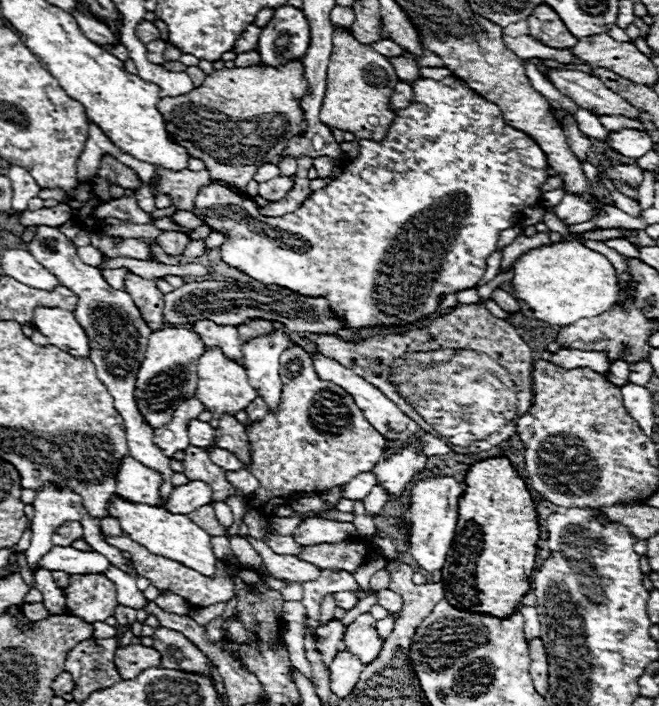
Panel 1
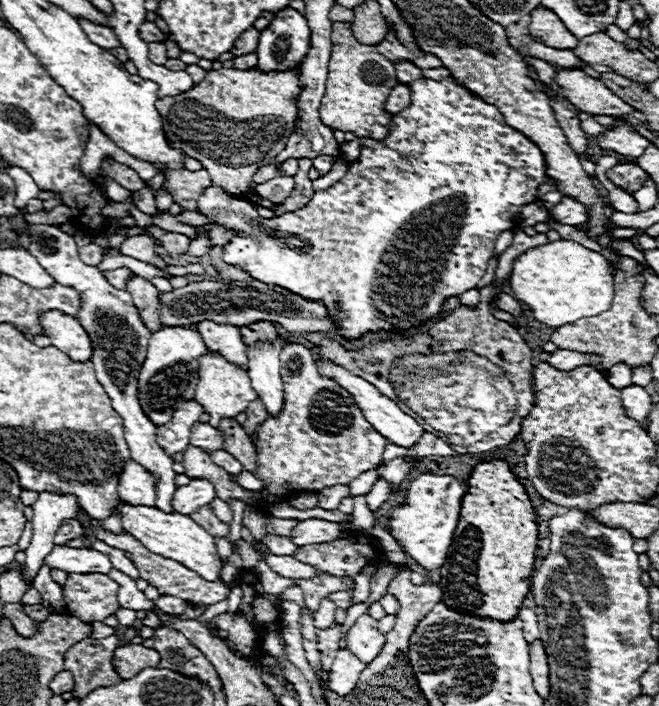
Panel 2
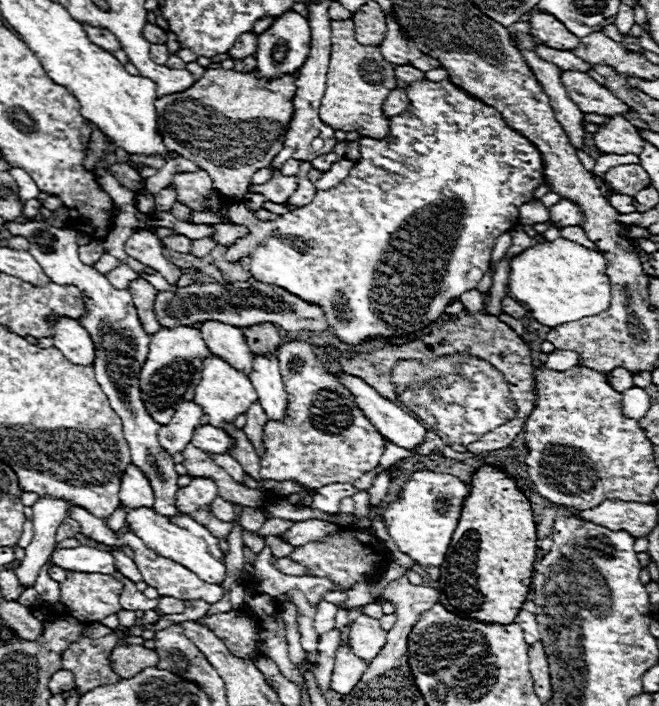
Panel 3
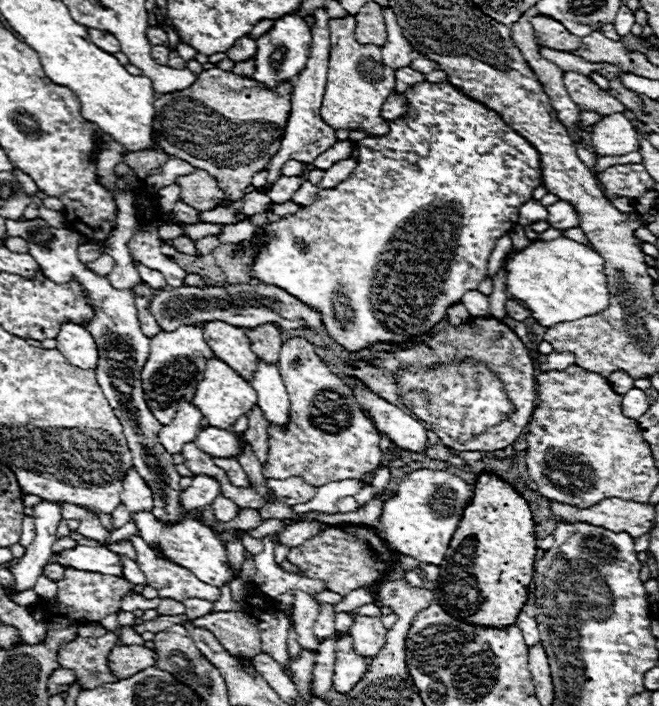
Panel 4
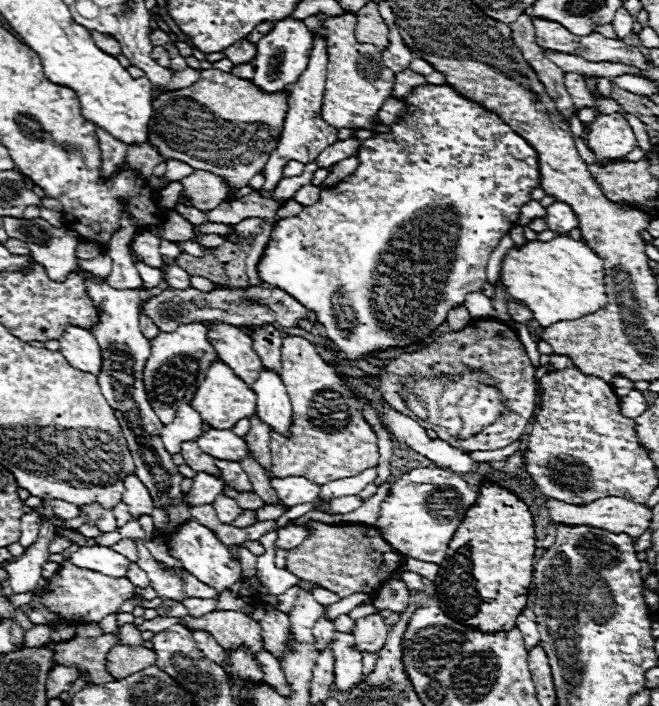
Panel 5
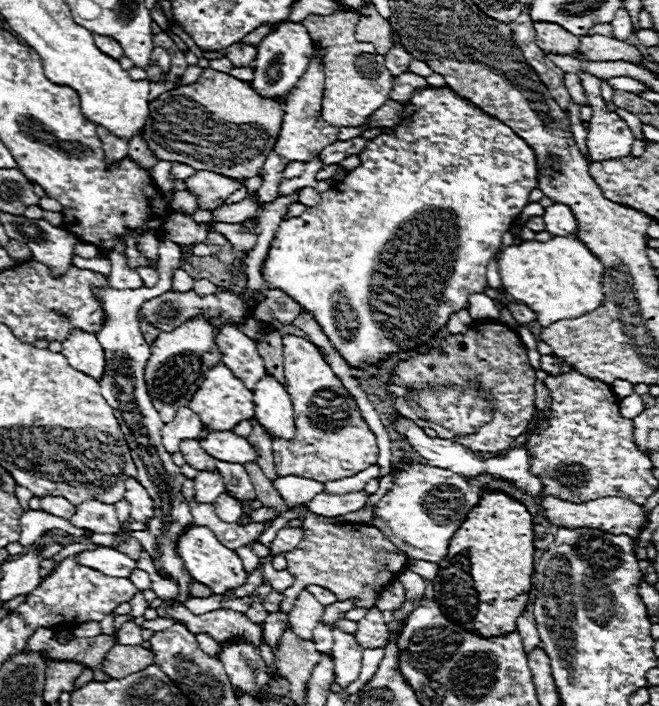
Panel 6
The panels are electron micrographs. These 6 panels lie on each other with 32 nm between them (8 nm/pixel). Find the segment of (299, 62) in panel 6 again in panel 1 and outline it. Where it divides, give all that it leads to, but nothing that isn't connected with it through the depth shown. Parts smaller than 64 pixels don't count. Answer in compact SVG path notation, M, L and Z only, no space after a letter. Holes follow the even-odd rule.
M284 4L274 18L262 28L258 42L260 62L266 66L282 66L292 58L302 58L310 46L310 28L304 12Z

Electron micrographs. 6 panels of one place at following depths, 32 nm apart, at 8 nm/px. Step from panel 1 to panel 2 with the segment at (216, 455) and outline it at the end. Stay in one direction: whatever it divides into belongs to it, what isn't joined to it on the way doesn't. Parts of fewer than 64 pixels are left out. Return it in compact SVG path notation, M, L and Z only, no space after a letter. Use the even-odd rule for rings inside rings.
M214 450L214 452L210 452L210 458L214 460L214 464L224 468L228 474L240 474L240 470L242 470L242 464L226 450Z

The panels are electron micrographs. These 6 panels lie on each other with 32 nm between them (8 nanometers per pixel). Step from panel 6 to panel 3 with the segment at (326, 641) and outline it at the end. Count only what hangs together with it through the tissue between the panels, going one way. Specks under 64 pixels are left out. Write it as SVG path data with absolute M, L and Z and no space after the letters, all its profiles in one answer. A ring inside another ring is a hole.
M322 600L318 604L318 612L316 612L316 618L314 618L314 628L318 634L322 632L328 632L330 628L334 628L334 614L336 614L336 606Z

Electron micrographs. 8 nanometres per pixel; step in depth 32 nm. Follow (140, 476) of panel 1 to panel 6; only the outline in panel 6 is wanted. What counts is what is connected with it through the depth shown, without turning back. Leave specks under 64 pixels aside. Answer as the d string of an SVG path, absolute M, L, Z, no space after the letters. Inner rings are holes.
M128 478L126 480L124 500L130 504L130 516L132 516L132 520L142 522L146 518L152 518L152 512L154 512L152 498L148 496L146 488L136 478Z

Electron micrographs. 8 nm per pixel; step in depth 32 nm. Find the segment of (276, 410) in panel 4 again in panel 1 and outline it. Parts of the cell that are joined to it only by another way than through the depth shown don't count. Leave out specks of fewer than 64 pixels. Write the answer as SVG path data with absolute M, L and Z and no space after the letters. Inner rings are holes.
M274 330L272 334L258 336L242 344L248 382L258 390L258 396L266 400L268 408L276 408L282 394L278 358L286 348L292 346L296 346L296 342L292 342L284 330Z

